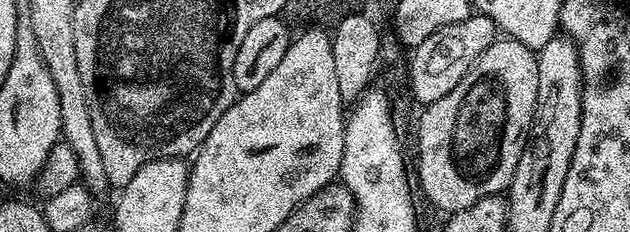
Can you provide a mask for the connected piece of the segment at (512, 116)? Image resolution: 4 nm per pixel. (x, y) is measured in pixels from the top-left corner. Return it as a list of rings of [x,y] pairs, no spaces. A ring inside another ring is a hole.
[[[497,38],[493,40],[492,45],[484,51],[483,54],[474,62],[474,66],[471,70],[464,75],[462,78],[462,82],[458,82],[458,86],[454,86],[454,90],[450,90],[450,94],[444,95],[442,98],[438,98],[438,102],[434,102],[433,104],[427,105],[423,109],[424,112],[420,116],[420,125],[416,128],[416,168],[414,164],[414,172],[420,175],[420,184],[418,180],[418,188],[424,191],[424,196],[429,200],[430,203],[433,204],[436,208],[441,208],[444,211],[444,214],[451,214],[457,212],[458,210],[466,210],[466,206],[474,206],[474,202],[478,202],[478,198],[486,198],[487,196],[499,196],[501,193],[505,191],[508,187],[508,183],[514,178],[514,170],[518,166],[518,158],[522,158],[522,150],[524,149],[524,145],[528,143],[528,131],[532,129],[532,115],[534,114],[534,106],[536,105],[536,99],[538,98],[538,62],[536,61],[536,52],[533,49],[527,48],[526,46],[522,46],[522,42],[518,42],[517,40],[510,40],[507,38]]]

